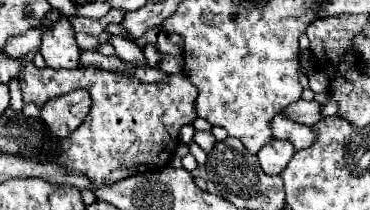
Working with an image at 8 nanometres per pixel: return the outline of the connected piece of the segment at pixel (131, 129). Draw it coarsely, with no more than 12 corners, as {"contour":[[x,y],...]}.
{"contour":[[37,69],[25,101],[87,89],[59,163],[93,185],[163,169],[197,117],[183,73]]}

